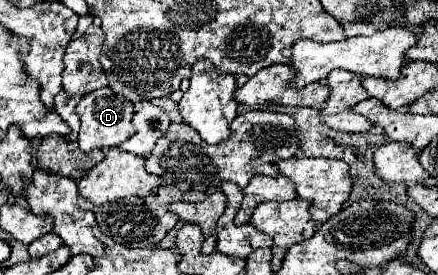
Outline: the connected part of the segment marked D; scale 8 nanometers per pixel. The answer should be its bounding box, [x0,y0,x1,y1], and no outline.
[77,86,135,152]

